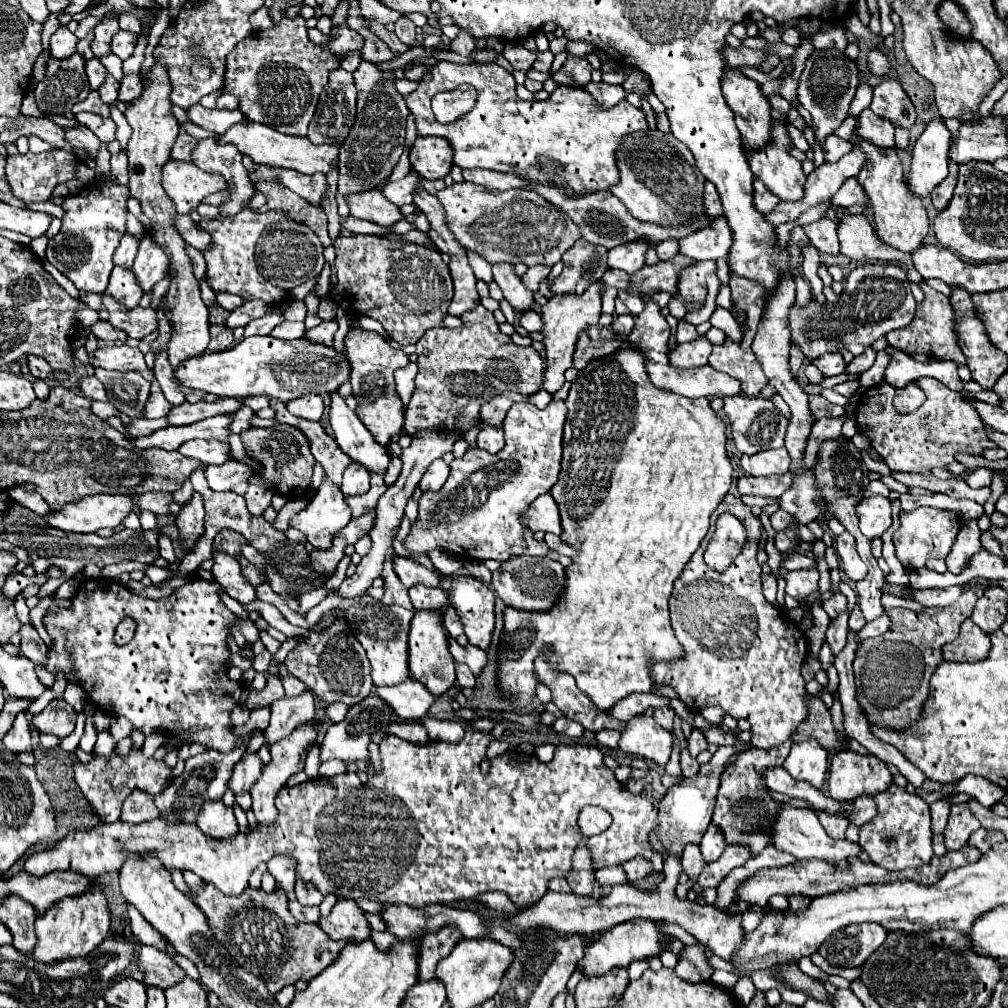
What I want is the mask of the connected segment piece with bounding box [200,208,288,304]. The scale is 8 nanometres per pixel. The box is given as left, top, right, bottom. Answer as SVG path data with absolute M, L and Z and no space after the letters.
M250 208L238 212L234 218L218 218L218 220L202 220L200 226L210 232L212 236L212 246L204 252L208 270L206 270L206 278L208 284L214 292L222 290L222 292L230 292L236 294L244 300L248 298L262 298L270 304L278 304L280 300L284 300L288 294L284 290L278 290L278 286L266 282L258 270L256 270L256 262L254 262L254 246L262 234L262 230L278 220L286 220L284 214L256 214Z

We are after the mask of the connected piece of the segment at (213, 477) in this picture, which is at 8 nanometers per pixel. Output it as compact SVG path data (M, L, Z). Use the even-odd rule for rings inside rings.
M228 460L222 466L206 466L204 476L208 480L210 490L232 490L240 482L248 482L246 474L250 474L250 466L238 462L238 460Z

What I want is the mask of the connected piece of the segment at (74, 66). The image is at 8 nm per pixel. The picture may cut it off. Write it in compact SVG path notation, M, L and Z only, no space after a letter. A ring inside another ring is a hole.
M78 52L64 60L48 60L46 78L34 90L36 104L42 112L66 114L74 104L86 100L90 86L84 62L86 60Z

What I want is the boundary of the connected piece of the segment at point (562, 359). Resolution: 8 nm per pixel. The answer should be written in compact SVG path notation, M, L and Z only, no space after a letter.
M598 282L586 290L586 294L566 294L558 298L550 298L542 308L542 334L544 334L544 350L546 350L546 370L544 370L544 384L542 388L550 394L558 392L564 384L564 372L572 366L572 354L574 354L574 342L578 340L578 330L590 326L590 322L598 322L600 318L600 306L602 306L602 294L598 294Z

